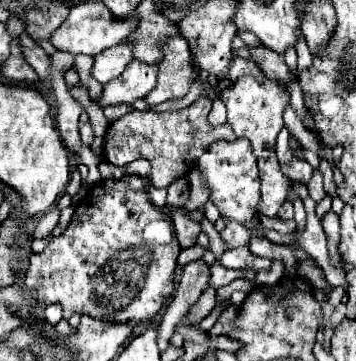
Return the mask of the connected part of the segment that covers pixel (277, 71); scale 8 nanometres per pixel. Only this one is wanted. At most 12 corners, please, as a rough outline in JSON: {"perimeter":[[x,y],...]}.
{"perimeter":[[264,45],[250,47],[251,60],[268,75],[290,83],[284,57]]}

